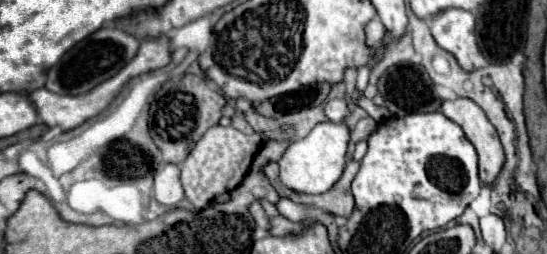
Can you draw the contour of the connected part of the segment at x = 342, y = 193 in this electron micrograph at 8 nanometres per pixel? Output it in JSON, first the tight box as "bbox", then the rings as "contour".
{"bbox":[266,161,360,217],"contour":[[[350,161],[342,173],[342,177],[338,179],[338,183],[322,193],[322,195],[304,195],[304,193],[296,193],[296,191],[290,191],[288,187],[284,187],[280,181],[278,181],[278,167],[276,163],[268,163],[266,165],[266,175],[270,179],[270,183],[274,185],[274,189],[278,191],[280,197],[286,197],[286,199],[294,199],[294,203],[306,203],[306,205],[314,205],[326,213],[332,213],[332,215],[342,215],[342,217],[350,217],[352,211],[354,211],[354,197],[350,195],[350,183],[354,179],[354,175],[358,173],[358,167],[360,163],[358,161]]]}

